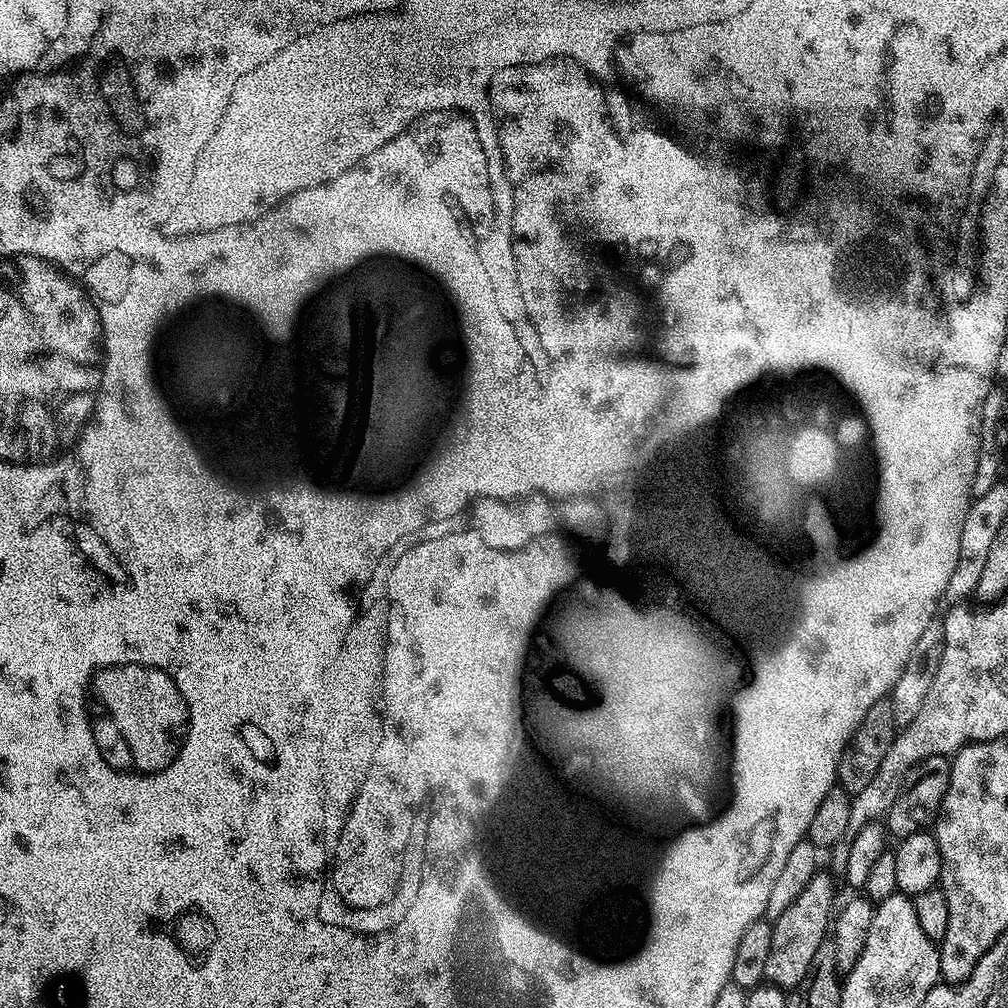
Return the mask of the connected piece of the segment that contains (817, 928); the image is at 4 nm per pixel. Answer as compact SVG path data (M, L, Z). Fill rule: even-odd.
M824 870L817 872L810 886L806 886L806 890L802 890L796 901L783 912L782 918L778 918L772 924L770 955L764 975L767 983L775 984L776 987L785 990L797 988L806 978L818 946L822 946L822 942L829 935L830 921L833 919L837 900L836 888L826 872Z

